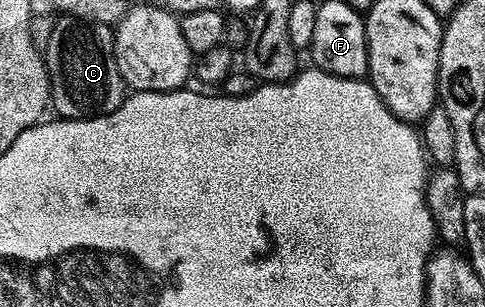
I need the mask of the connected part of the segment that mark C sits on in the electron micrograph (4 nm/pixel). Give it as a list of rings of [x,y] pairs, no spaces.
[[[59,17],[47,35],[47,51],[45,47],[47,75],[51,78],[50,106],[55,107],[54,114],[61,119],[92,119],[98,115],[113,113],[123,104],[125,84],[118,71],[115,56],[115,32],[108,24],[92,23],[86,19]]]

